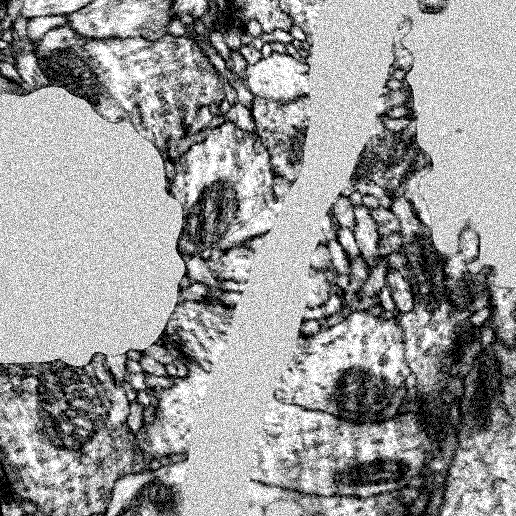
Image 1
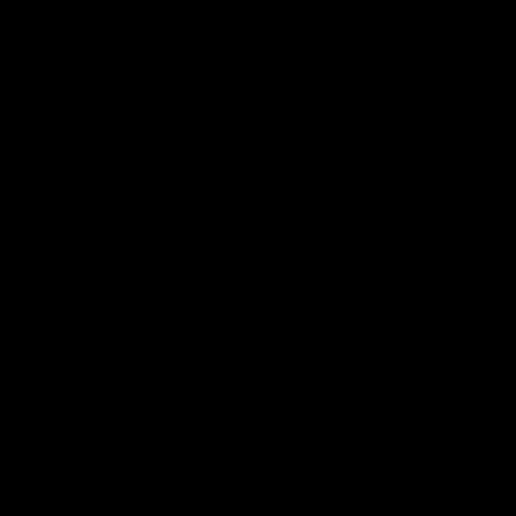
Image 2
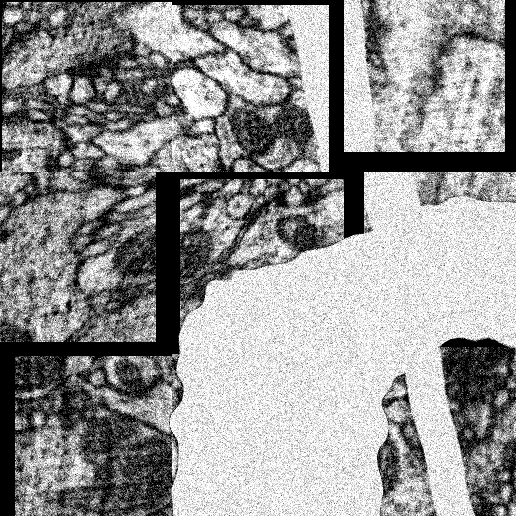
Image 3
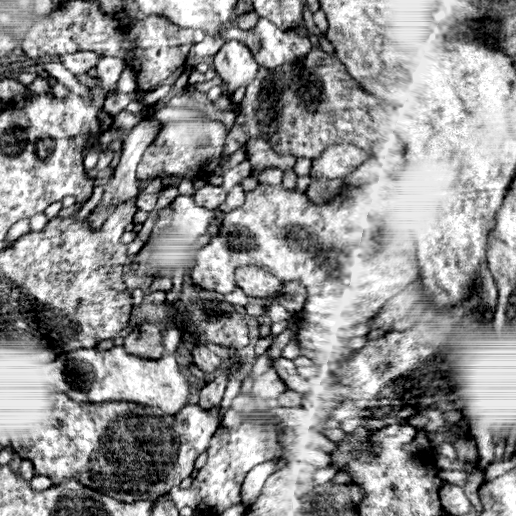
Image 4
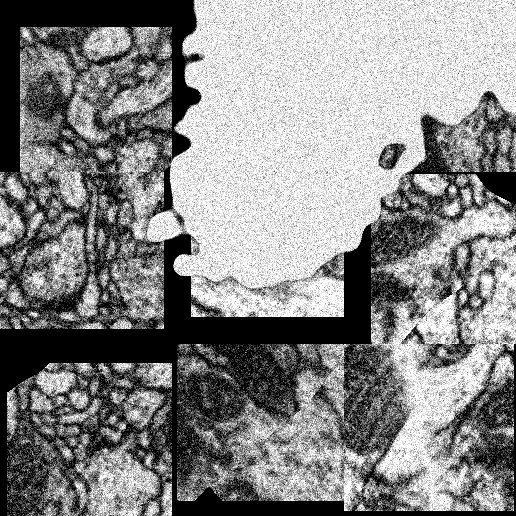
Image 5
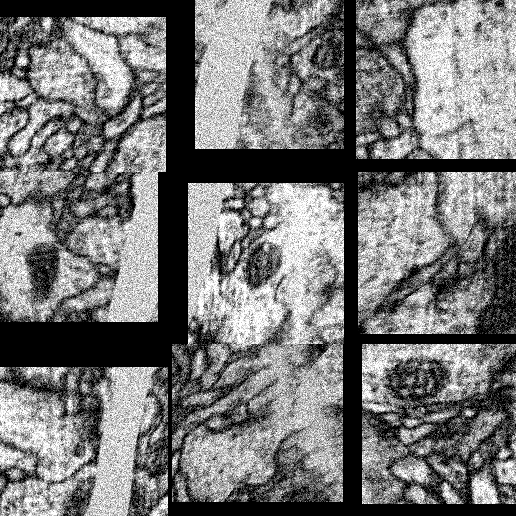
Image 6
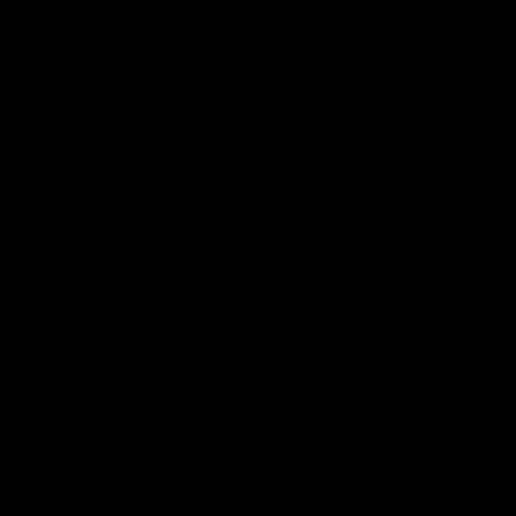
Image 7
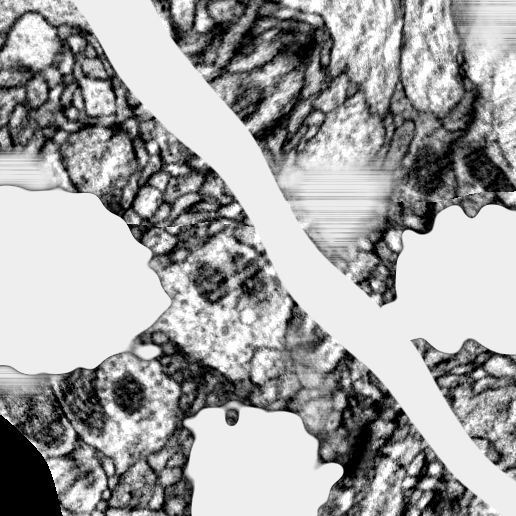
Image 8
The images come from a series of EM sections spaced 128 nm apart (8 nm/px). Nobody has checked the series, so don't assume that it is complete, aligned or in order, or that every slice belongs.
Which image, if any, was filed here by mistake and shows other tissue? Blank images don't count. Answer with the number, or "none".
none

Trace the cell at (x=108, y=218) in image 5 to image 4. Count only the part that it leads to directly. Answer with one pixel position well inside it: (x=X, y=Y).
(x=124, y=121)

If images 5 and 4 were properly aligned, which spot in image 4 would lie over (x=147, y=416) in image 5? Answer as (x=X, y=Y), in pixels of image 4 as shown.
(x=162, y=500)

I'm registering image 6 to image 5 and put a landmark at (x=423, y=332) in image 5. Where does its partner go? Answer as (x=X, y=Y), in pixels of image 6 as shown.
(x=56, y=209)

